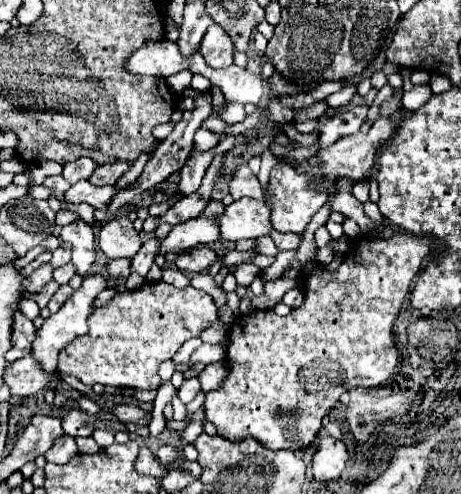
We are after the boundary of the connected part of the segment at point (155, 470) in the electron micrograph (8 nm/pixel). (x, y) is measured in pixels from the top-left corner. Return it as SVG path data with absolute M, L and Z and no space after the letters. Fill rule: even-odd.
M141 446L139 458L137 458L137 462L135 462L135 470L137 470L139 474L153 476L153 478L165 478L165 476L167 476L167 470L161 468L161 464L159 464L157 458L149 452L147 446Z

